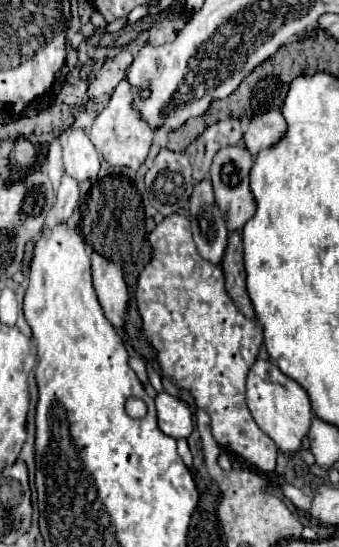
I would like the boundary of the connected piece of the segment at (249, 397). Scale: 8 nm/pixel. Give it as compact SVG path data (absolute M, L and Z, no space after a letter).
M258 359L250 367L246 377L246 403L256 423L274 439L278 451L286 455L298 451L298 445L302 445L302 437L310 429L312 407L308 393L294 379L284 375L270 359Z

